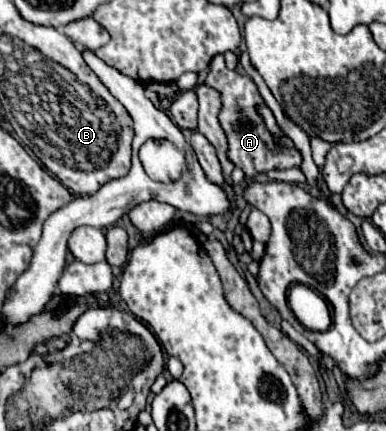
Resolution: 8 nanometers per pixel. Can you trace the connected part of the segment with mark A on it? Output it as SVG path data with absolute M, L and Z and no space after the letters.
M217 54L211 62L211 70L203 82L205 86L213 88L219 92L221 96L221 112L219 112L219 122L221 128L227 136L227 158L245 172L247 178L253 178L261 172L269 172L275 168L293 168L301 164L301 152L295 150L293 146L283 146L277 144L273 134L267 130L267 124L263 120L263 116L259 114L259 106L265 104L265 100L261 98L255 82L247 76L247 74L239 74L233 70L225 68L225 58L221 54Z

